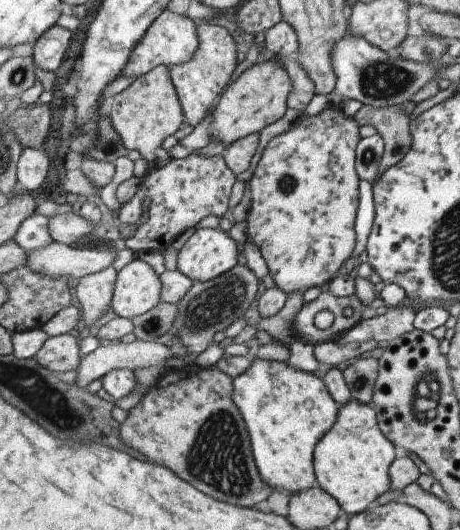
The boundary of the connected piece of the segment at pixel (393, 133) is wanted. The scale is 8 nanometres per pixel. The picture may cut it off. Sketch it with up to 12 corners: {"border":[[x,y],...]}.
{"border":[[404,105],[362,107],[352,116],[371,125],[384,144],[380,173],[403,158],[411,144]]}

